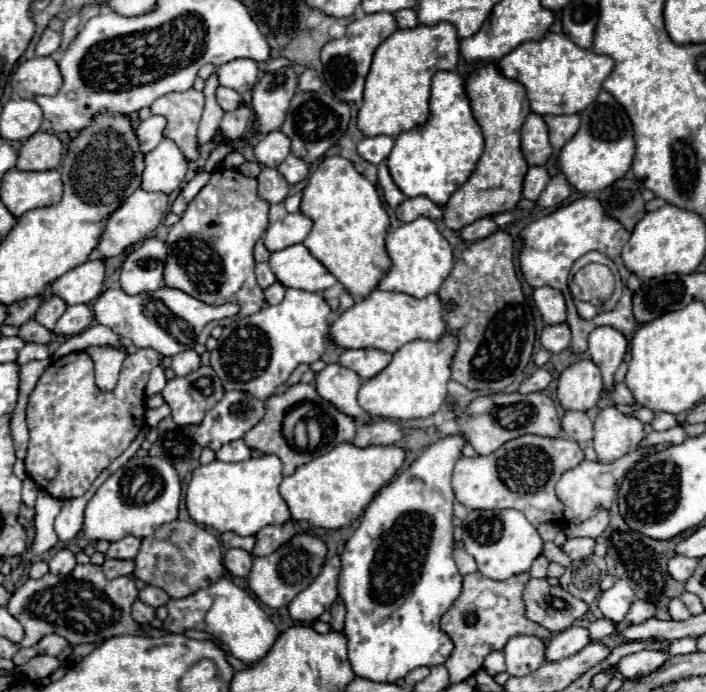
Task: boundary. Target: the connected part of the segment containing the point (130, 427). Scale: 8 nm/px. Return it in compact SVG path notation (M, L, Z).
M144 348L142 352L132 352L122 362L116 388L112 392L102 392L94 382L94 362L86 352L74 352L54 360L40 376L28 400L26 422L30 430L30 440L28 440L28 452L24 458L28 478L32 478L40 490L44 490L54 498L66 500L66 498L82 496L92 486L96 476L104 468L108 468L110 462L116 460L138 436L138 432L144 428L144 410L146 410L144 388L152 368L156 368L158 364L160 364L160 356L152 348Z

